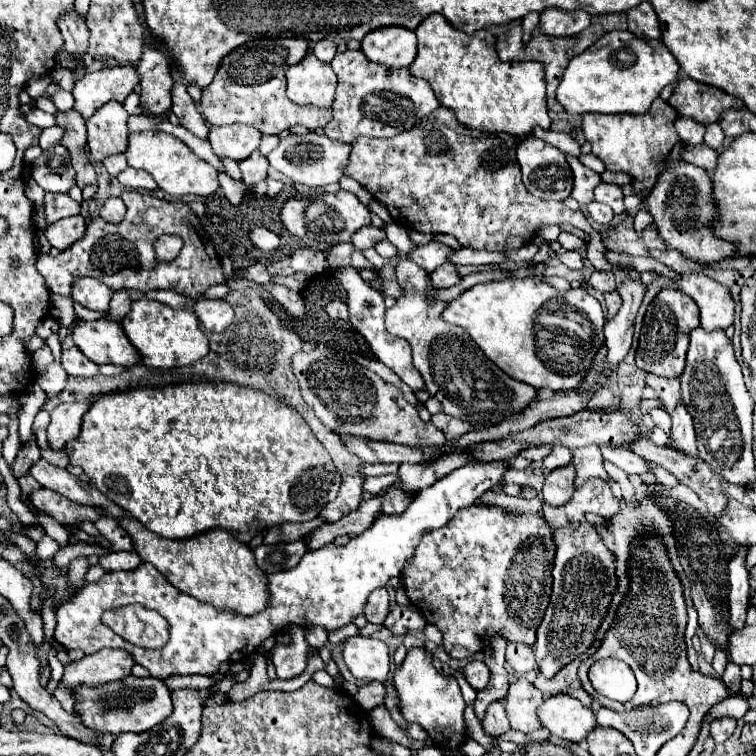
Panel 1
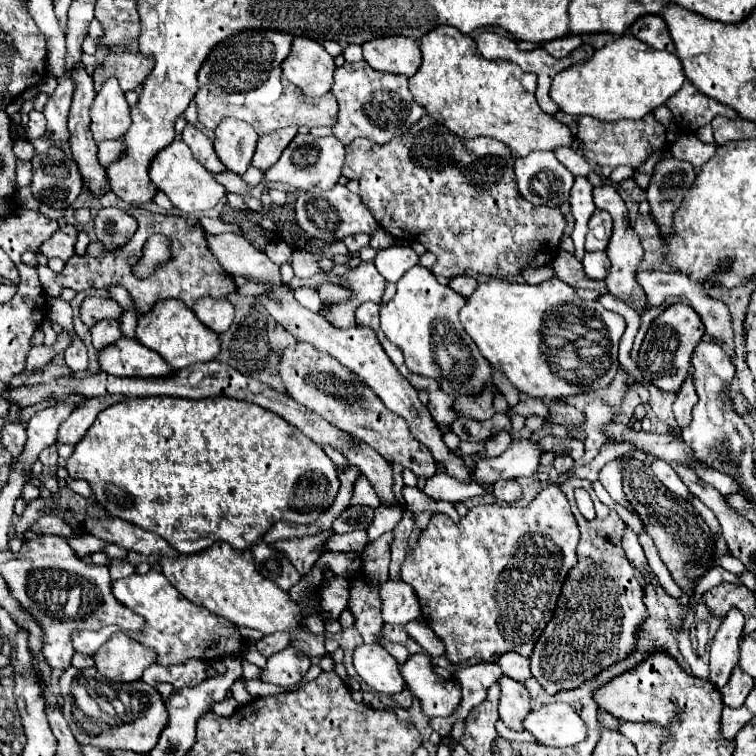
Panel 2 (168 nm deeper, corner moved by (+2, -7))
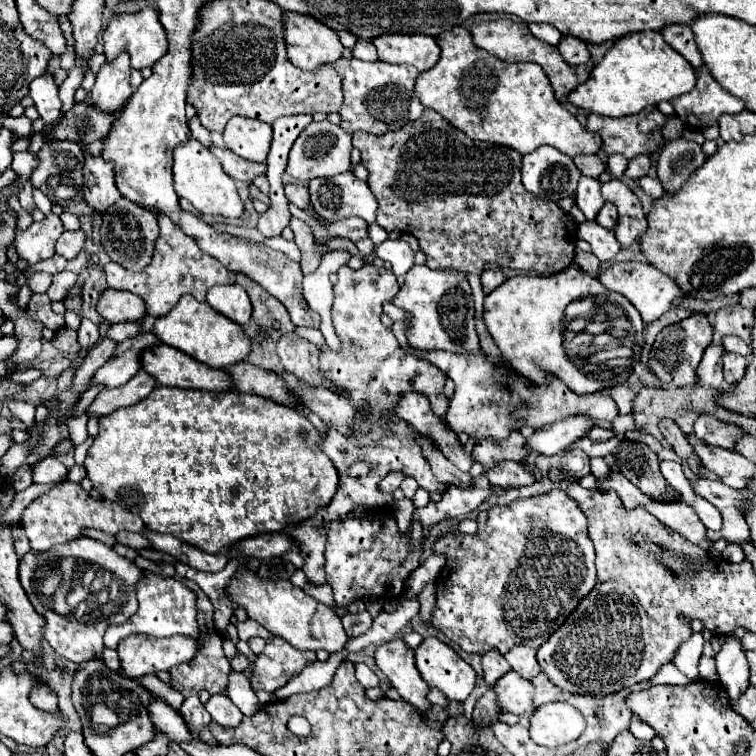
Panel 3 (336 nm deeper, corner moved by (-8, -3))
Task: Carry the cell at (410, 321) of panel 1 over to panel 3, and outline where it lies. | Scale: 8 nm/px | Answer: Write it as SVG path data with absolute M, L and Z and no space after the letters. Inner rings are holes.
M413 265L405 275L405 285L397 293L397 307L409 311L411 327L407 331L409 345L415 349L443 349L443 351L477 351L479 337L475 331L475 307L467 275L451 269L429 269L425 265Z

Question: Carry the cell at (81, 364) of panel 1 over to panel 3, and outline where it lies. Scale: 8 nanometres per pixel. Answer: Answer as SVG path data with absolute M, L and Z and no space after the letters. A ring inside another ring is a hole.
M89 319L81 321L81 327L77 329L77 333L79 333L79 343L83 349L91 349L99 341L99 327L91 323Z

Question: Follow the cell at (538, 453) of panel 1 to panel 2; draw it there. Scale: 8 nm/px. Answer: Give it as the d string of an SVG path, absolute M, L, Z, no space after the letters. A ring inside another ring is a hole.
M545 437L541 443L543 451L553 451L557 455L569 455L575 461L583 455L583 441L577 439L555 439L555 437Z

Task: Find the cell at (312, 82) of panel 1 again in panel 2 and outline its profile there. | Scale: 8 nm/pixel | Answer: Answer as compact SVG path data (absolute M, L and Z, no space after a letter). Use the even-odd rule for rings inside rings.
M295 37L293 51L281 69L305 97L323 97L333 87L333 57L313 39Z

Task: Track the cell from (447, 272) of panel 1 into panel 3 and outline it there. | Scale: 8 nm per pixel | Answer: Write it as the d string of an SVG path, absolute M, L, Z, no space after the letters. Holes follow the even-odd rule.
M487 269L481 275L481 283L483 283L483 291L491 293L495 287L499 287L503 281L507 279L507 275L501 269Z

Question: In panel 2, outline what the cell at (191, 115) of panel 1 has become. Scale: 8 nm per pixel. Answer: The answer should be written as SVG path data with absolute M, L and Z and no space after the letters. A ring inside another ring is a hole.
M187 123L187 127L183 129L181 139L189 145L189 149L191 149L193 155L199 159L199 163L201 163L203 167L207 167L211 173L221 173L221 171L225 171L225 165L217 159L217 155L215 155L215 151L213 151L211 139L209 139L203 131L199 131L195 125Z

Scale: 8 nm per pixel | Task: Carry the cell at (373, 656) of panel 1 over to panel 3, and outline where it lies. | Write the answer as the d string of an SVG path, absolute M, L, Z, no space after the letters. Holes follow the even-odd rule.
M393 639L377 647L375 661L377 661L377 667L389 679L391 687L395 687L397 693L407 703L411 703L423 715L431 711L433 705L427 701L429 685L421 679L415 667L413 649L403 639Z

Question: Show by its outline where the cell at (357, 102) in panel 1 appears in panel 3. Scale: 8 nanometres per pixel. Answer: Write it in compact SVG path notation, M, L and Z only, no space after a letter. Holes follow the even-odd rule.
M337 59L335 71L341 77L341 89L345 95L343 107L339 111L341 115L341 129L347 133L373 133L383 135L387 131L399 131L409 121L415 121L421 117L425 107L419 103L415 95L415 79L419 71L411 65L391 65L383 61L365 63L359 59Z

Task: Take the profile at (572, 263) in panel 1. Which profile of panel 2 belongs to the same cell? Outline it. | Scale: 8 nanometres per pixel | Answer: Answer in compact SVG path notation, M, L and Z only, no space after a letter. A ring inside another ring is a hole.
M575 177L575 185L571 189L569 203L571 203L571 213L575 217L575 229L573 229L571 239L575 243L575 259L577 261L583 261L583 255L585 255L583 245L585 245L585 235L587 235L587 221L595 211L591 191L593 191L593 185L589 183L587 177Z

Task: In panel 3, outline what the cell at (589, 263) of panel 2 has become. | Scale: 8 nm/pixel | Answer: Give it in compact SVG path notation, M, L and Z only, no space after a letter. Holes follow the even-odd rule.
M595 221L581 223L577 227L577 235L579 239L585 239L591 245L593 255L601 261L611 261L617 255L617 251L621 249L619 241L615 239L615 233L611 229L597 225Z

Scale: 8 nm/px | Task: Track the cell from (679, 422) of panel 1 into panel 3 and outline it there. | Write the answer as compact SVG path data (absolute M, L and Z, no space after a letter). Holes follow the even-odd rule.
M709 345L705 349L705 355L697 367L697 375L699 375L699 383L713 387L713 389L720 389L729 391L733 389L734 384L728 384L724 380L723 369L721 369L721 357L725 353L723 345Z

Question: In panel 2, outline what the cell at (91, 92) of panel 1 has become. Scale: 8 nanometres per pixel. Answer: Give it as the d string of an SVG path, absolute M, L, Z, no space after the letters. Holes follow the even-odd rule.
M117 51L113 55L107 55L107 59L95 69L93 81L95 91L101 89L101 85L109 77L117 77L123 93L135 91L139 85L143 85L147 73L153 67L153 59L143 57L141 53L129 53L129 51Z

